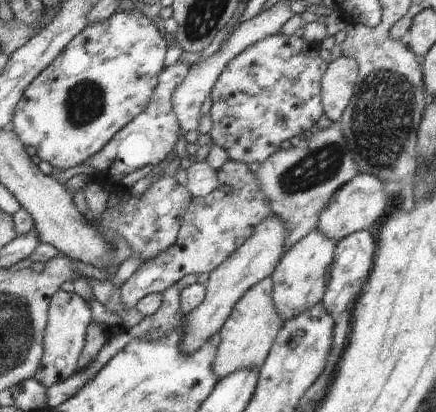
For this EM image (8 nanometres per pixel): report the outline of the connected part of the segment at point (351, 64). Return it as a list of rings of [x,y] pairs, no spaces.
[[[342,55],[329,63],[327,74],[323,77],[323,103],[325,115],[333,123],[340,121],[345,115],[346,108],[350,105],[356,89],[357,65],[356,59]]]

